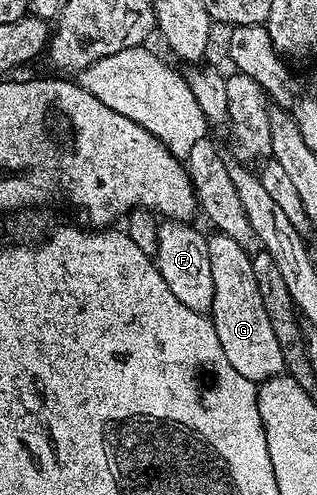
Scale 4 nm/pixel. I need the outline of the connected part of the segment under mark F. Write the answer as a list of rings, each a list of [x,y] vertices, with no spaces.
[[[170,218],[162,221],[158,228],[158,246],[153,258],[158,266],[158,272],[165,279],[166,286],[184,303],[185,308],[205,314],[210,311],[213,302],[213,272],[210,269],[206,235],[191,226],[193,225],[186,221]]]

